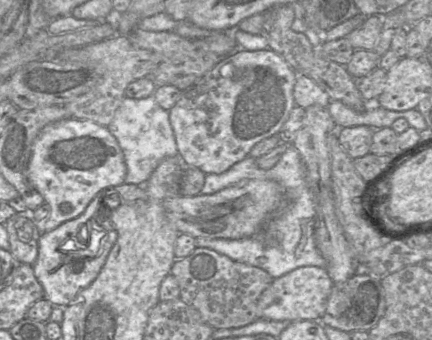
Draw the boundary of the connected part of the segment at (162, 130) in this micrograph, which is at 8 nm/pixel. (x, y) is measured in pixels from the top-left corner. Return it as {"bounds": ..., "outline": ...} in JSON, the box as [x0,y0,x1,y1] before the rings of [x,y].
{"bounds":[107,95,178,185],"outline":[[[153,95],[142,99],[124,97],[107,128],[118,141],[124,154],[127,167],[124,183],[145,185],[162,160],[178,156],[169,111],[163,109]]]}

